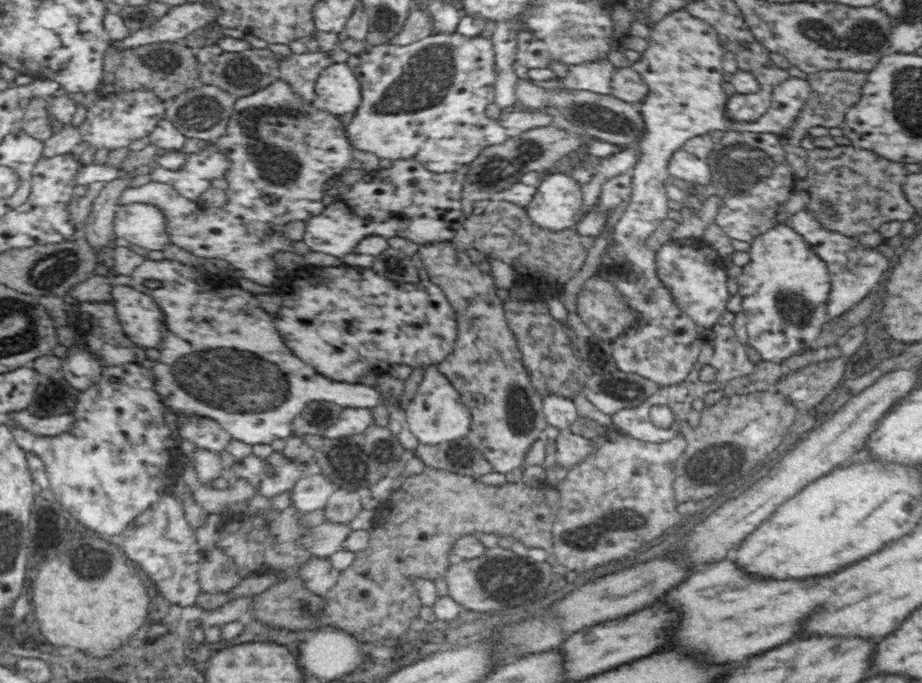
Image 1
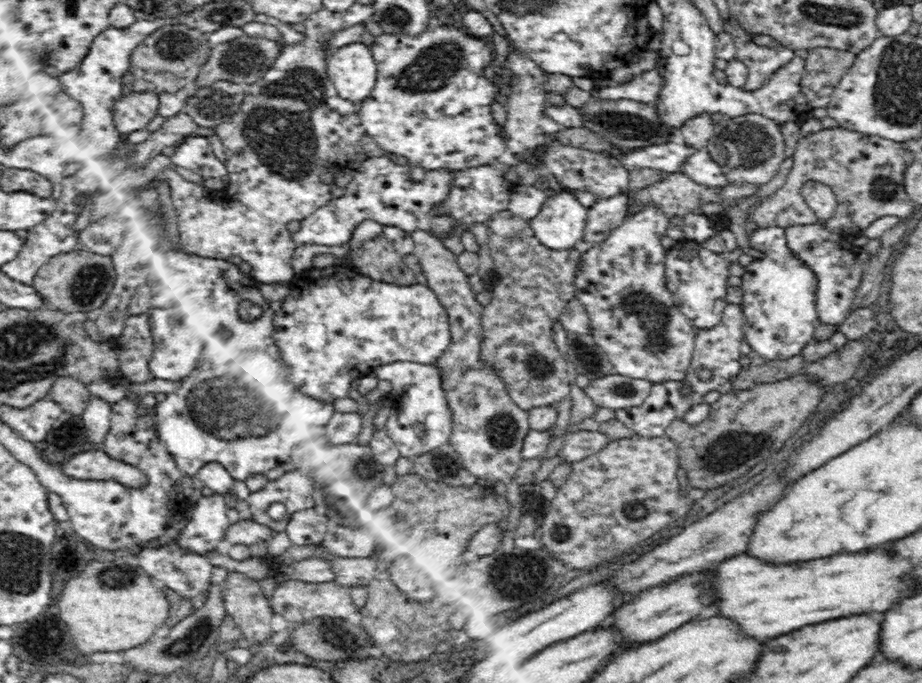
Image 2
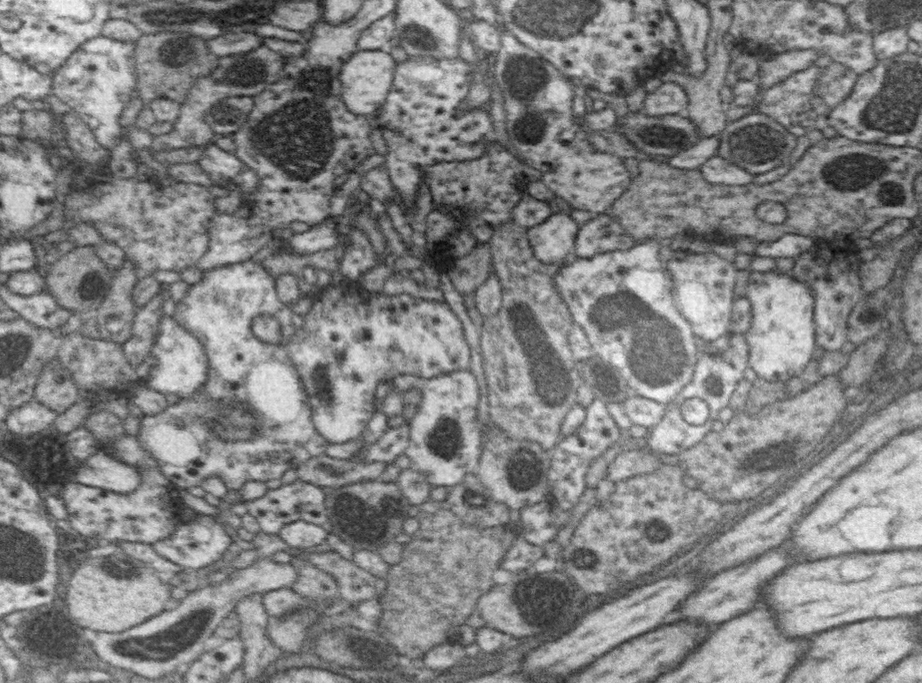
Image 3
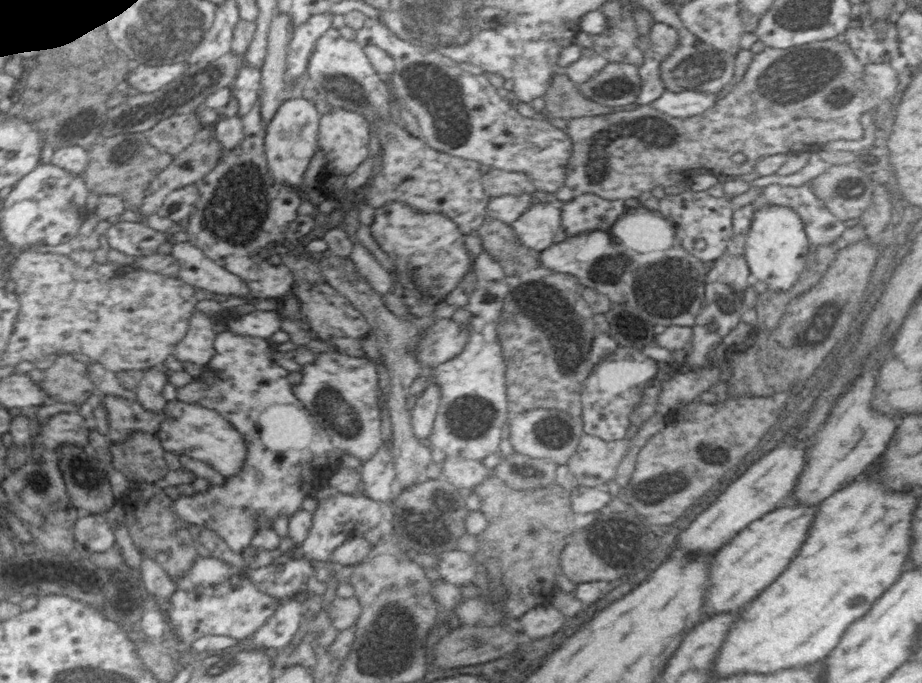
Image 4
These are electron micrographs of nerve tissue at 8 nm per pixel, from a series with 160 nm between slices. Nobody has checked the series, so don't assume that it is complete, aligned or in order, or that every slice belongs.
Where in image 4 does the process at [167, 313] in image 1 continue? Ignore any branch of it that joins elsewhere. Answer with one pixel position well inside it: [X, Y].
[292, 458]

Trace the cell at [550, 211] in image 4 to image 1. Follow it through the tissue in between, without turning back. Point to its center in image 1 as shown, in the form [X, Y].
[558, 204]

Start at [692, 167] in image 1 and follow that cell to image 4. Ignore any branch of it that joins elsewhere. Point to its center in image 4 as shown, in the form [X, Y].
[683, 104]

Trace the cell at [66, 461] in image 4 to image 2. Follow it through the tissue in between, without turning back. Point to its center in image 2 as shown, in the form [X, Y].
[72, 395]

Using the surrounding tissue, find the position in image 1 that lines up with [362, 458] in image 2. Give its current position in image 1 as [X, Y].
[388, 451]

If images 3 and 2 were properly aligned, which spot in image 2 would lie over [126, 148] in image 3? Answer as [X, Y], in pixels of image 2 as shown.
[125, 140]

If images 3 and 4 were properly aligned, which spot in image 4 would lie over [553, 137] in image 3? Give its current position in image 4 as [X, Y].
[482, 127]

